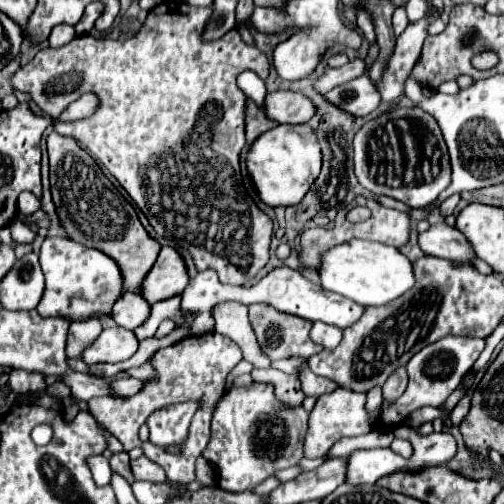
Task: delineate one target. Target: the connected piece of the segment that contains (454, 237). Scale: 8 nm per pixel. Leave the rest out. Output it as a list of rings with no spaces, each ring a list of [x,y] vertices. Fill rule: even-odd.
[[[445,223],[431,225],[429,231],[419,233],[419,245],[425,251],[425,255],[449,259],[449,261],[461,261],[471,263],[477,259],[473,253],[473,245],[465,241],[465,235],[457,227],[449,227]]]

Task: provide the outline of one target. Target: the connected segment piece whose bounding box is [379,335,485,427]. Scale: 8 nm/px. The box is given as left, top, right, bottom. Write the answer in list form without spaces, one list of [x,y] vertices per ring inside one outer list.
[[[443,337],[441,341],[435,341],[433,345],[427,345],[421,349],[409,363],[407,363],[407,373],[409,373],[409,385],[405,393],[393,403],[385,405],[379,415],[379,425],[383,427],[397,427],[403,423],[411,411],[431,405],[431,407],[441,407],[445,405],[447,397],[457,389],[461,383],[461,377],[473,367],[481,351],[485,349],[485,339],[473,339],[473,337]]]

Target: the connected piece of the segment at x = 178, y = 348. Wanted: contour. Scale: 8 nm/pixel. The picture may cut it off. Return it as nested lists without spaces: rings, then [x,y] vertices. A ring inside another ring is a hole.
[[[205,333],[205,335],[195,335],[195,337],[185,337],[175,345],[169,345],[165,349],[159,349],[153,359],[151,365],[157,373],[155,381],[147,381],[143,383],[141,391],[137,391],[131,397],[113,397],[113,395],[105,395],[105,397],[93,397],[89,401],[89,411],[91,415],[103,425],[107,427],[121,443],[125,451],[131,451],[135,447],[143,449],[143,455],[147,459],[151,459],[153,463],[161,465],[167,473],[167,479],[171,483],[191,483],[195,481],[195,461],[197,457],[203,453],[205,445],[209,443],[209,433],[211,433],[211,417],[213,417],[213,409],[217,405],[217,401],[223,397],[225,391],[225,377],[229,375],[229,371],[241,361],[241,349],[237,347],[237,343],[233,343],[229,337],[219,335],[219,333]],[[183,401],[197,401],[199,409],[193,415],[191,421],[191,433],[187,443],[181,447],[183,455],[169,455],[163,451],[163,447],[151,445],[149,441],[143,443],[139,439],[139,427],[147,421],[147,417],[163,407],[163,405],[173,405],[173,403],[183,403]]]

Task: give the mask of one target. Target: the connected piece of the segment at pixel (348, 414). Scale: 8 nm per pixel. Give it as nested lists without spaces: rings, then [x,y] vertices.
[[[337,387],[337,391],[319,397],[315,403],[315,407],[309,415],[309,429],[307,429],[307,435],[303,441],[303,455],[307,459],[323,457],[335,441],[339,441],[343,437],[365,435],[369,429],[371,427],[369,427],[369,417],[365,411],[365,395]]]

